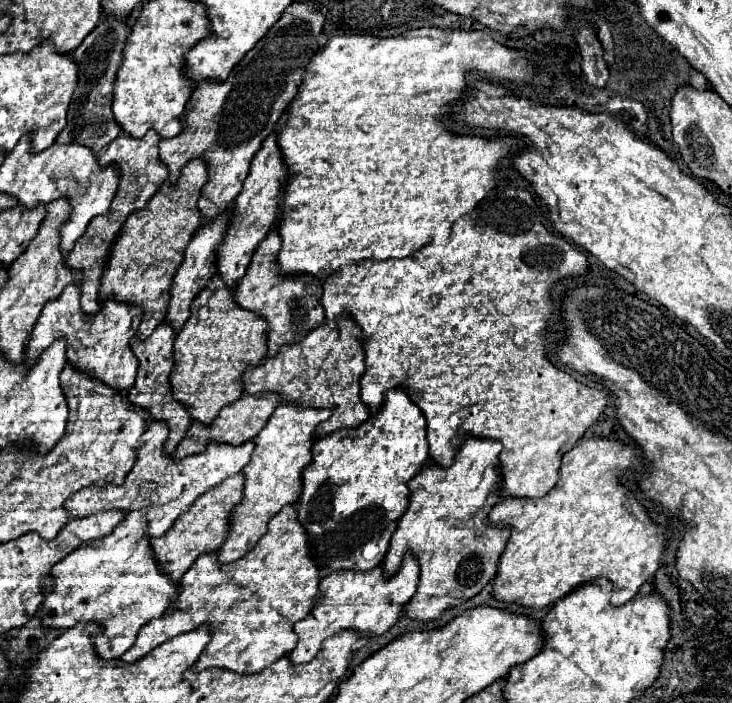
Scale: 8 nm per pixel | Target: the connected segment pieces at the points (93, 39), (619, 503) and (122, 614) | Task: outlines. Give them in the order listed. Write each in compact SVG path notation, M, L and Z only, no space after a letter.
M102 18L100 24L84 38L84 42L74 50L74 62L78 64L78 86L72 94L66 128L58 134L58 144L82 144L90 148L94 154L100 154L118 134L122 134L120 126L112 114L112 88L116 70L122 64L122 50L124 42L130 34L126 20Z
M584 438L570 452L564 454L560 478L544 498L502 498L488 514L488 524L492 524L494 528L510 530L510 540L498 562L492 596L506 604L542 610L570 594L580 584L586 584L588 580L608 578L614 584L610 598L612 606L624 606L626 600L632 600L640 586L658 570L666 532L652 524L646 508L638 500L634 500L628 488L622 488L620 476L628 470L644 470L644 462L632 448L612 438Z
M130 512L124 516L124 520L114 528L112 534L90 540L76 548L70 556L60 560L50 568L50 578L52 578L52 588L44 596L42 606L40 606L40 620L42 628L70 628L76 626L78 622L94 622L102 628L100 636L94 634L94 650L98 658L104 660L116 660L120 658L136 640L136 634L144 624L150 620L162 616L166 608L170 606L172 598L178 596L178 584L172 582L170 576L164 576L160 568L156 566L154 554L150 550L150 538L146 536L146 518L140 512Z

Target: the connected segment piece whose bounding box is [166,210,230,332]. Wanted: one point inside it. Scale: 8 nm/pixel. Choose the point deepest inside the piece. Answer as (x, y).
(199, 265)

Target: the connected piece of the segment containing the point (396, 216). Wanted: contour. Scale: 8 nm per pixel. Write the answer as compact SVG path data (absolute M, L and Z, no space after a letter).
M418 28L418 30L408 30L396 38L376 38L368 34L344 34L344 36L332 36L326 46L314 54L314 58L308 62L302 84L298 86L298 94L286 108L286 114L280 122L278 128L278 146L282 152L282 160L288 168L288 184L284 188L284 196L280 202L280 220L278 220L278 234L282 238L282 246L278 250L276 262L280 268L282 276L302 276L308 274L316 280L324 280L326 274L336 272L338 268L346 264L360 264L364 260L400 260L410 256L412 252L420 250L432 240L446 240L450 234L452 224L464 216L466 212L472 212L474 206L494 188L494 176L498 172L500 160L514 148L520 148L520 140L512 136L502 136L498 140L486 140L486 138L476 138L476 136L454 136L448 130L448 122L444 118L444 110L460 100L462 90L466 86L464 72L474 70L482 78L506 78L514 84L532 84L536 88L548 88L552 84L552 78L544 74L536 74L536 68L532 64L532 58L536 54L518 52L510 50L498 42L494 42L490 36L486 36L480 30L440 30L440 28Z

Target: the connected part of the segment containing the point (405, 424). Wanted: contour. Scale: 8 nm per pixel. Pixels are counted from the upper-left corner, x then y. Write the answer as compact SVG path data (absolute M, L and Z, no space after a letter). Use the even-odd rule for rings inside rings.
M402 388L388 390L380 412L368 418L362 426L352 430L342 428L314 442L312 462L302 470L302 494L296 502L296 510L298 522L310 538L310 554L318 564L322 578L340 570L366 572L382 564L388 542L396 530L396 522L408 506L408 480L416 476L426 462L426 418ZM366 542L374 542L380 548L378 556L372 560L366 560L362 556L362 548Z

